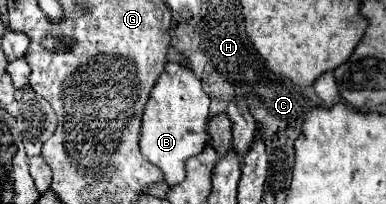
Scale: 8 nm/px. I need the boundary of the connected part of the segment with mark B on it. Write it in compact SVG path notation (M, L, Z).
M167 62L143 110L139 148L151 164L161 168L169 186L181 184L185 180L185 162L205 148L207 120L209 96L201 88L201 78L179 62Z

